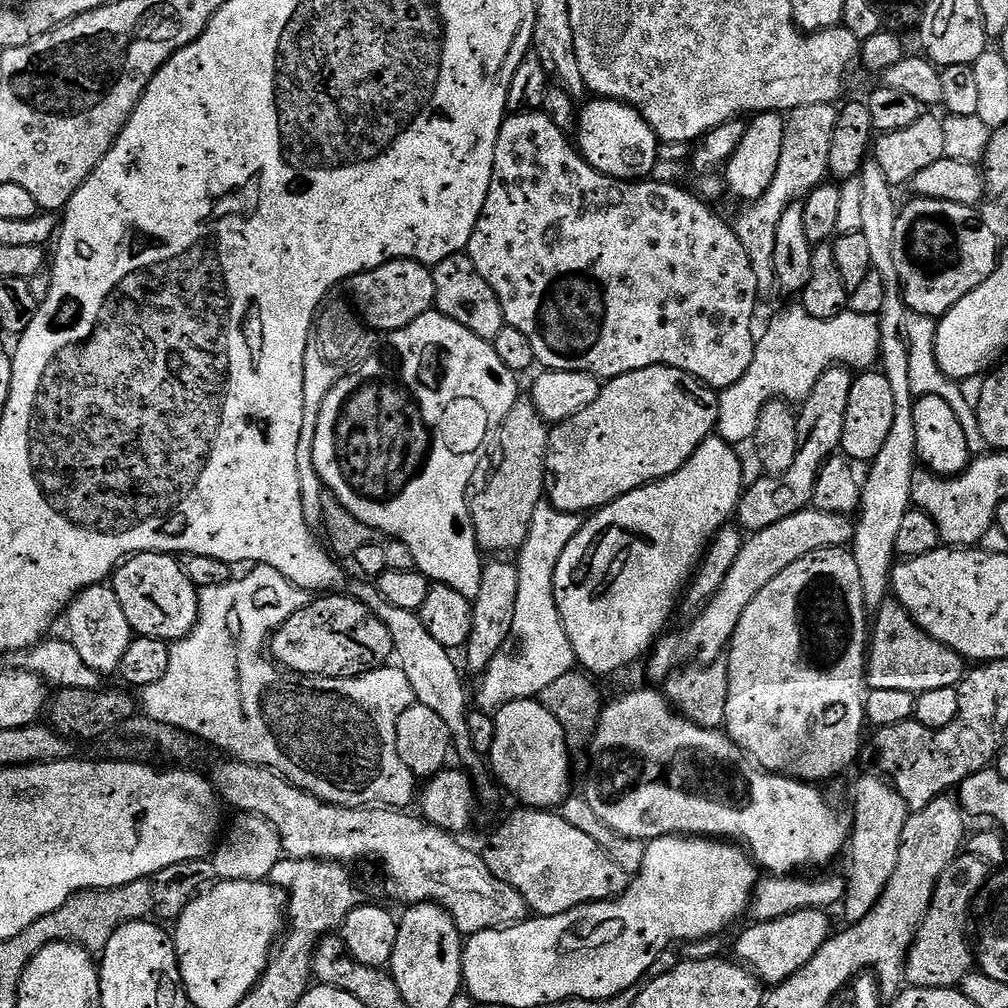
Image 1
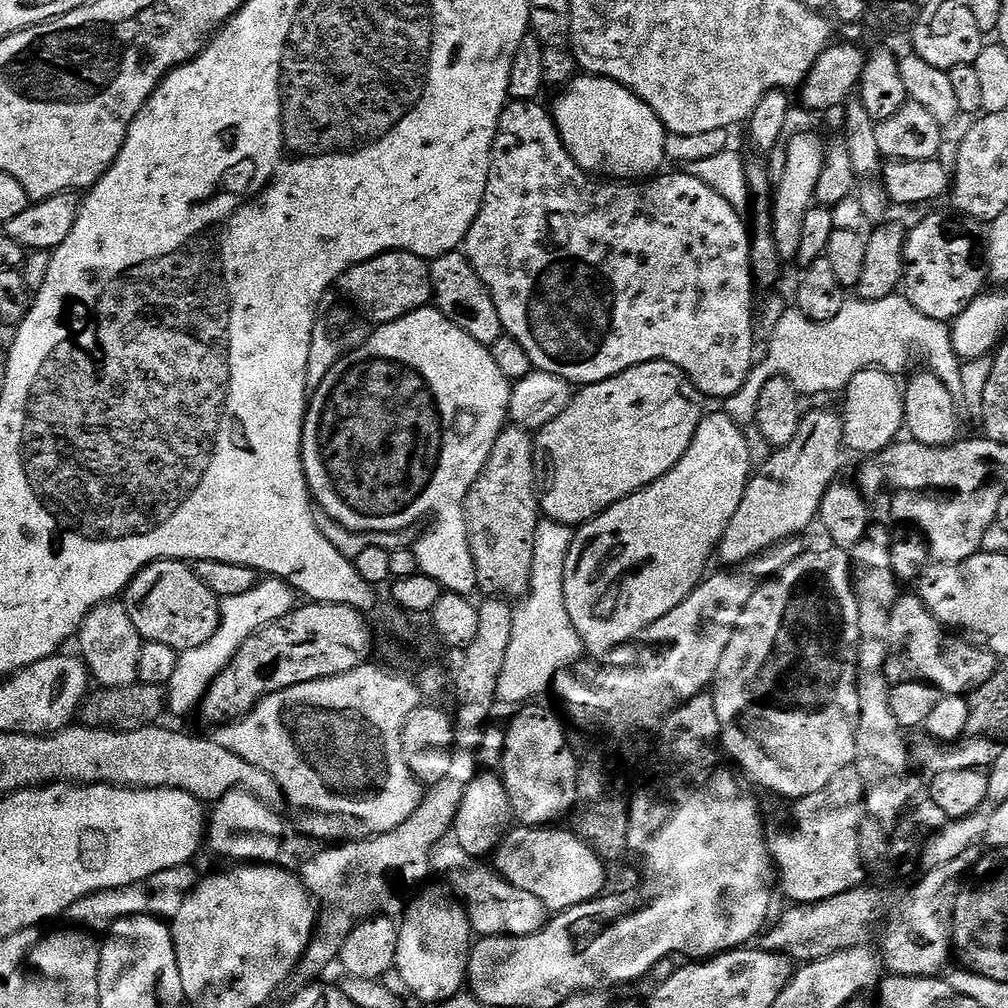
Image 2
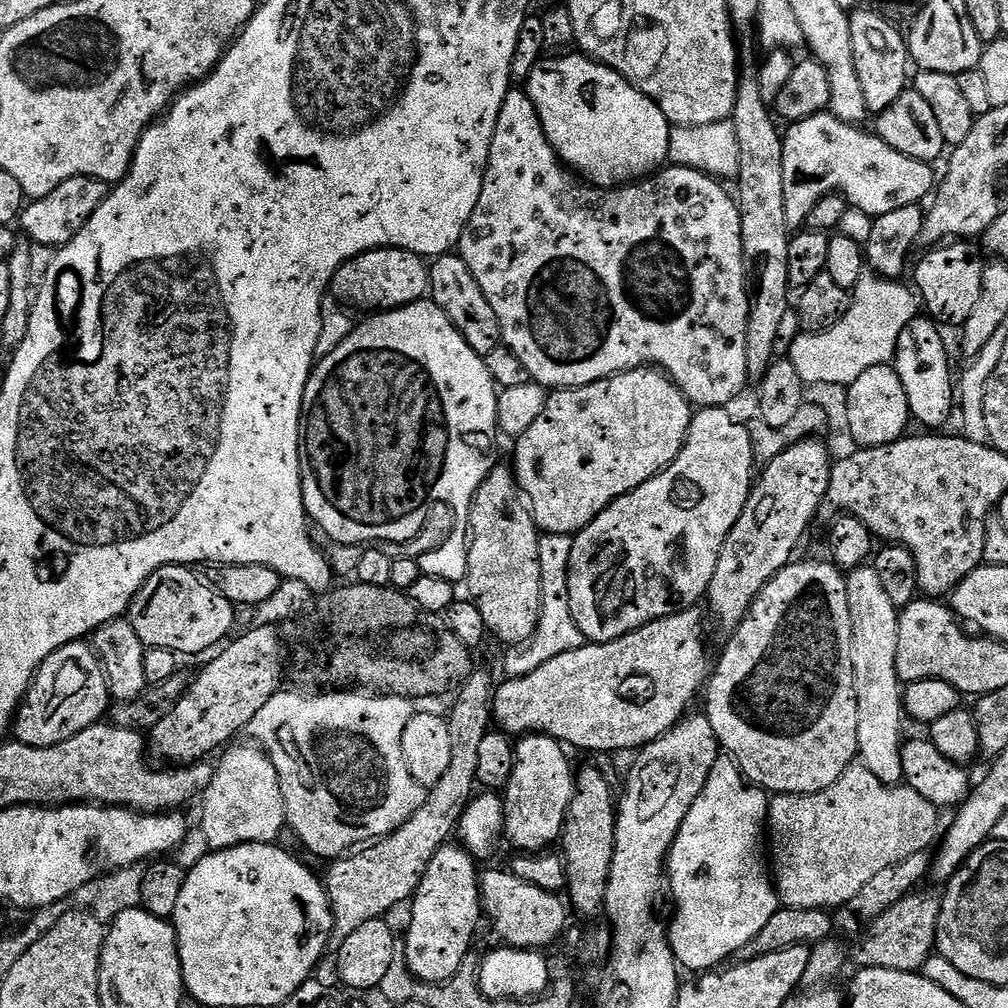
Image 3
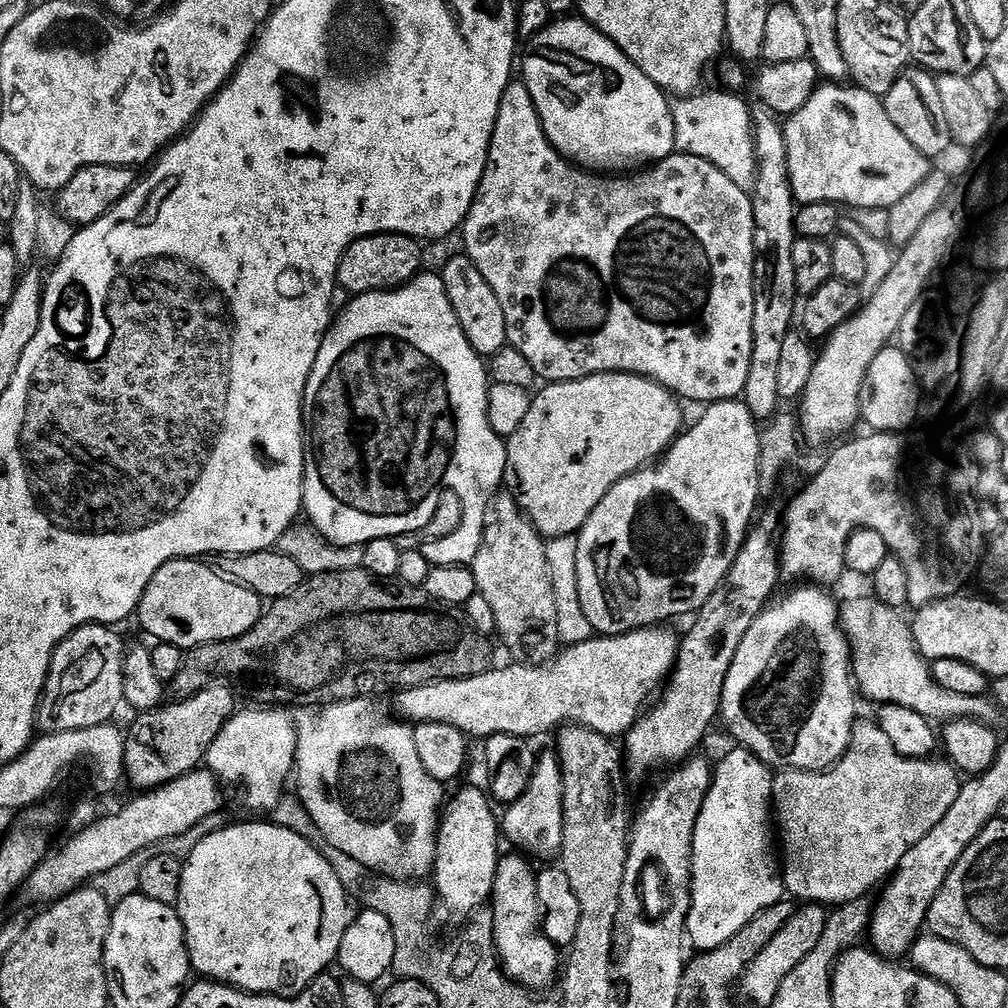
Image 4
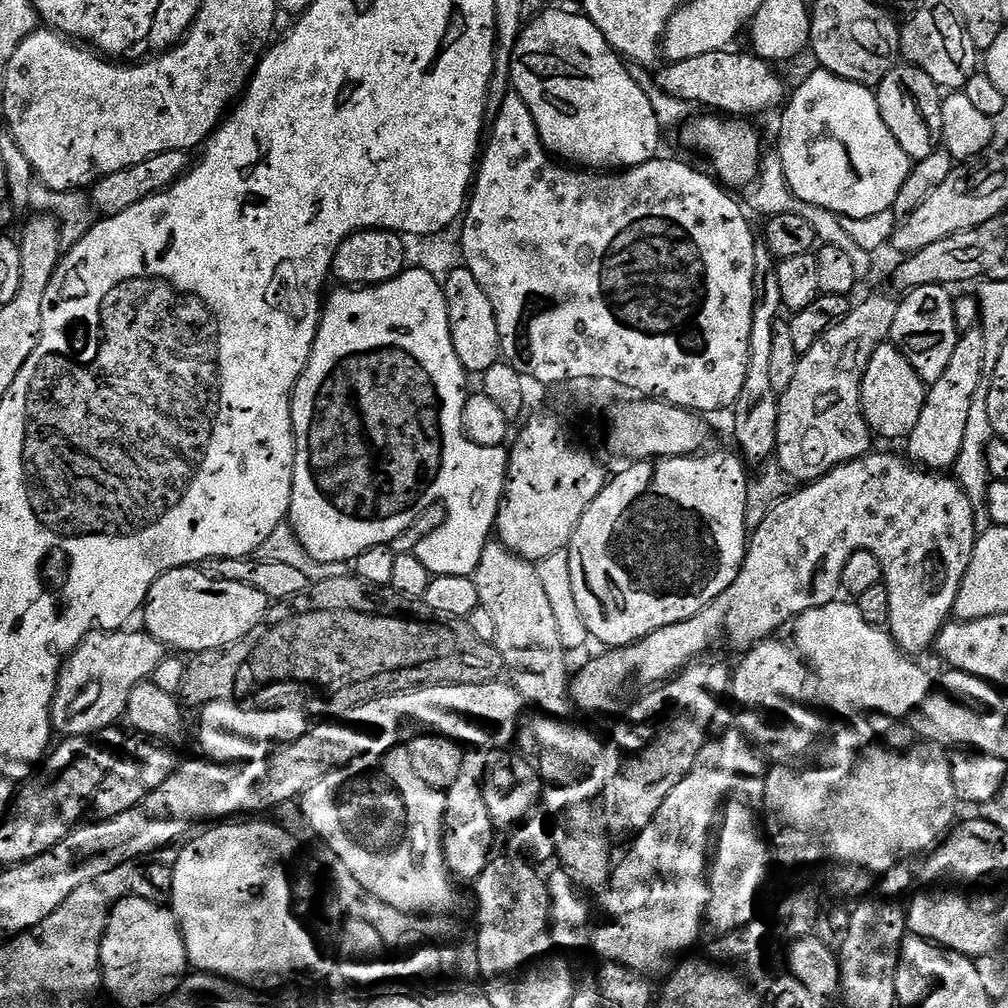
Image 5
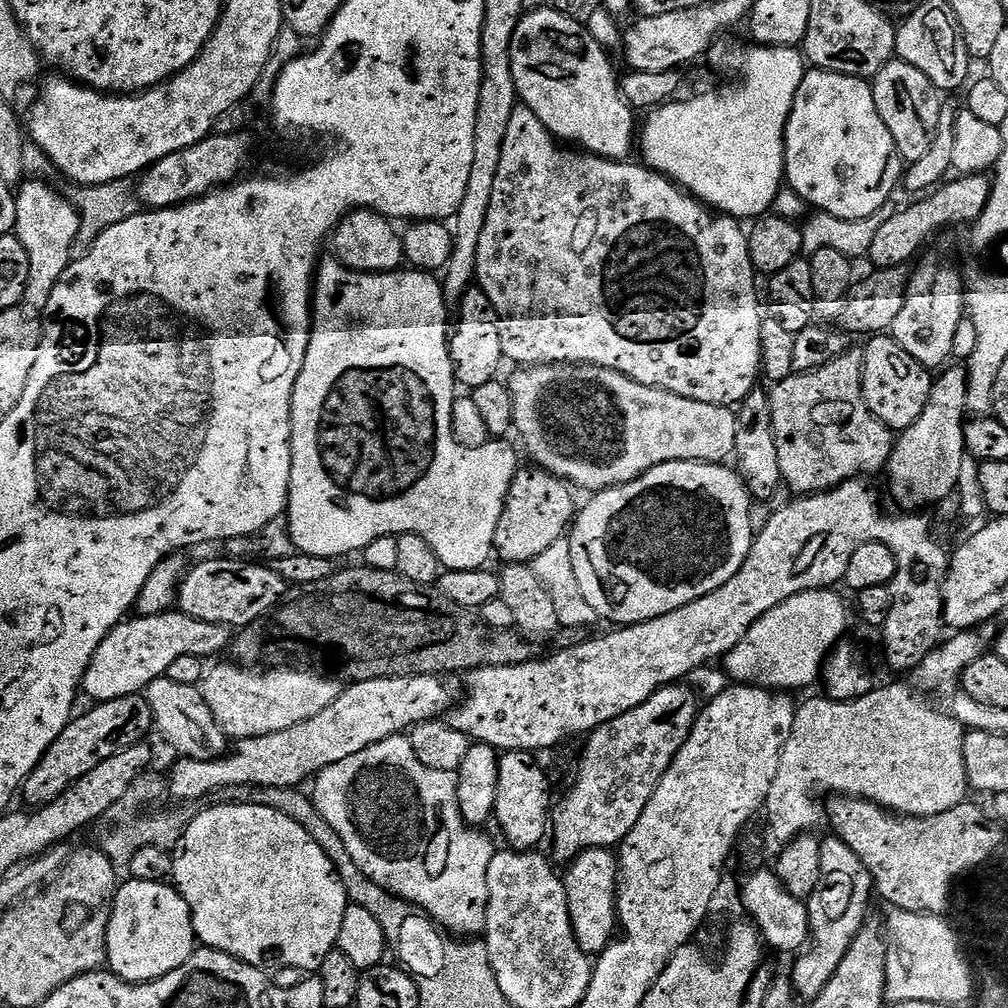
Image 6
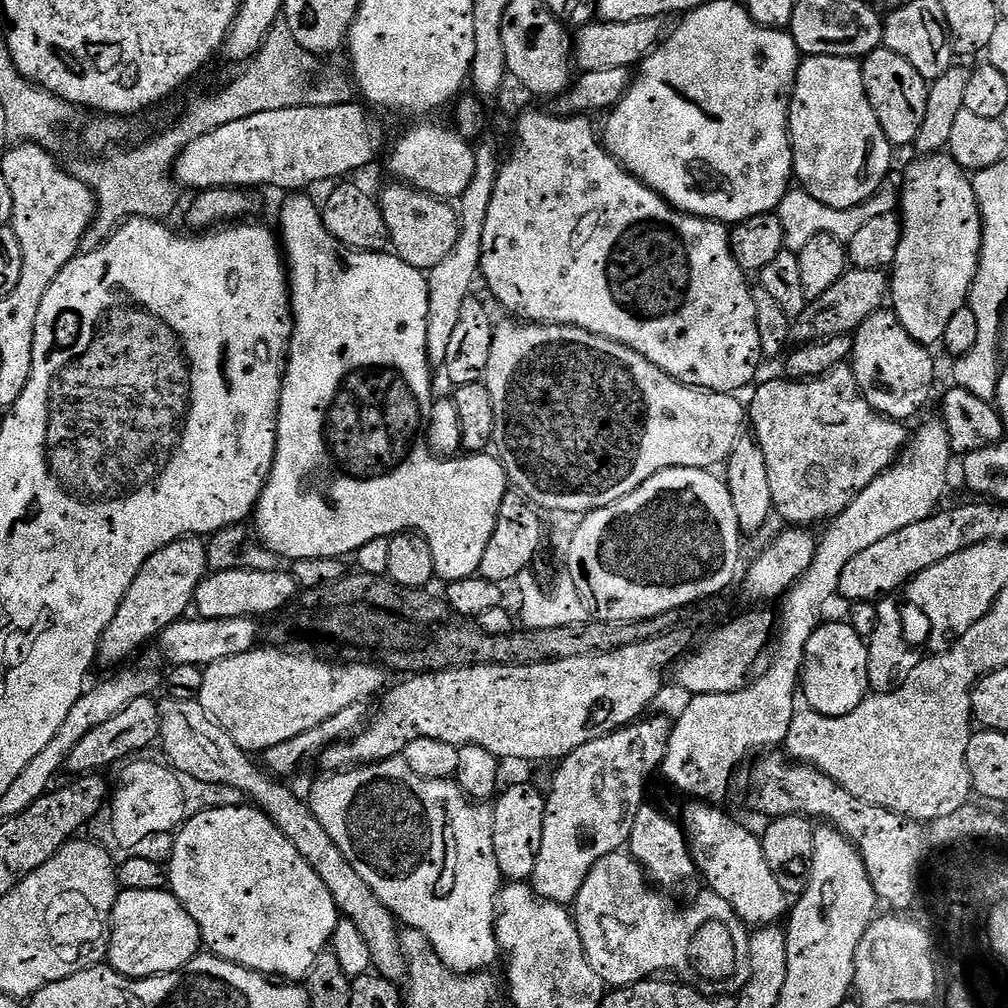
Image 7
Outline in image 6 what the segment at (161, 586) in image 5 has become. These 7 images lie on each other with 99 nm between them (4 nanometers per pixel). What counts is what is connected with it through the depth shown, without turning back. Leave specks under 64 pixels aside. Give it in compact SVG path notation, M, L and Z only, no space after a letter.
M219 559L204 560L185 575L178 593L178 608L184 615L207 624L235 628L246 626L264 614L266 616L287 597L288 583L273 567L256 562Z

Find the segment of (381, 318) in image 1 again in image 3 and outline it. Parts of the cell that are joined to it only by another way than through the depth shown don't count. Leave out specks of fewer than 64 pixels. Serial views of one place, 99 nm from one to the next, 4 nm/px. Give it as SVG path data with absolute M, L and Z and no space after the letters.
M375 248L373 252L364 252L354 262L339 268L332 279L330 292L345 306L351 305L353 300L356 304L373 304L376 310L391 310L414 304L429 295L429 271L429 265L421 257L404 248Z

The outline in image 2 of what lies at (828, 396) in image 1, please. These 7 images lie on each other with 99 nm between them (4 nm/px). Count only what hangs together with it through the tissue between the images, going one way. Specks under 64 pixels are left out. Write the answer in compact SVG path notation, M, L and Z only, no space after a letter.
M816 408L813 412L805 411L800 418L800 425L798 426L798 434L794 434L794 438L789 442L785 448L777 448L771 454L772 457L765 462L764 465L757 467L755 471L751 473L746 490L742 494L742 502L738 502L738 510L734 510L734 518L730 518L730 526L726 526L724 531L724 537L720 539L720 546L718 549L718 560L720 556L721 565L724 566L739 566L745 564L748 560L753 560L755 556L760 555L767 548L772 548L776 544L781 544L784 540L790 540L799 537L800 532L807 530L811 524L815 525L817 523L820 507L822 506L822 498L826 494L826 490L831 486L831 484L837 483L838 477L836 476L840 472L840 452L845 451L844 446L844 422L839 411L831 412L828 408Z

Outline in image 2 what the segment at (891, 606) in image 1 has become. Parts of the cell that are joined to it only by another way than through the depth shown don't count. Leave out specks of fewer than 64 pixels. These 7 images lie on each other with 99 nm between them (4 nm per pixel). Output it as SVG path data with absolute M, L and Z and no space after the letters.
M897 595L896 605L890 614L890 648L889 657L886 658L886 678L891 685L921 680L924 684L932 684L945 696L967 697L978 686L990 682L990 678L998 670L996 653L986 646L971 642L976 643L935 620L920 601L919 595Z

